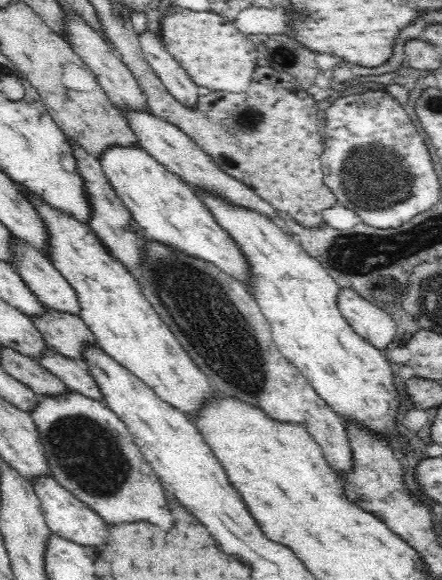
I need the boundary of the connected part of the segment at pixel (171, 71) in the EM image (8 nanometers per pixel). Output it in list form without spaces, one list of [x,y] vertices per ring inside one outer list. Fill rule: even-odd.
[[[146,30],[138,36],[140,55],[153,70],[153,74],[161,80],[167,93],[184,107],[195,108],[199,98],[198,86],[185,74],[185,70],[179,68],[171,55],[164,51],[159,34]]]

